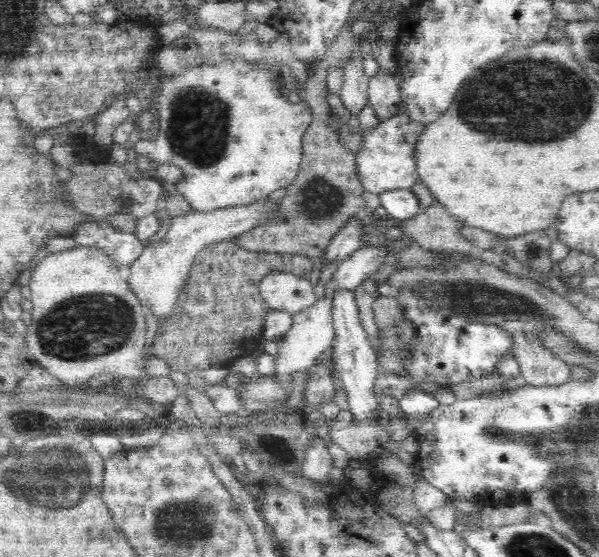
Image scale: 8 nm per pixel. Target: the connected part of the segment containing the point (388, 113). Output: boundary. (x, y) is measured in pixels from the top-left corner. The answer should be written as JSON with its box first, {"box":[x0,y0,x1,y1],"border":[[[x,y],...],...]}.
{"box":[367,68,402,122],"border":[[[382,68],[378,69],[375,76],[369,78],[367,86],[369,106],[372,106],[380,122],[400,112],[398,104],[402,99],[399,88],[396,76],[386,73]]]}

